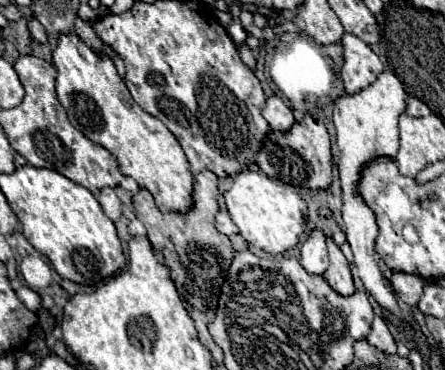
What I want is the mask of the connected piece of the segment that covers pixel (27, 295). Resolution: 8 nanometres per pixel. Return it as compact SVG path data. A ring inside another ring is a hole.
M22 286L16 294L18 294L20 302L22 302L26 308L30 308L33 312L36 312L38 308L40 308L40 296L38 296L34 290L30 290L28 286Z

